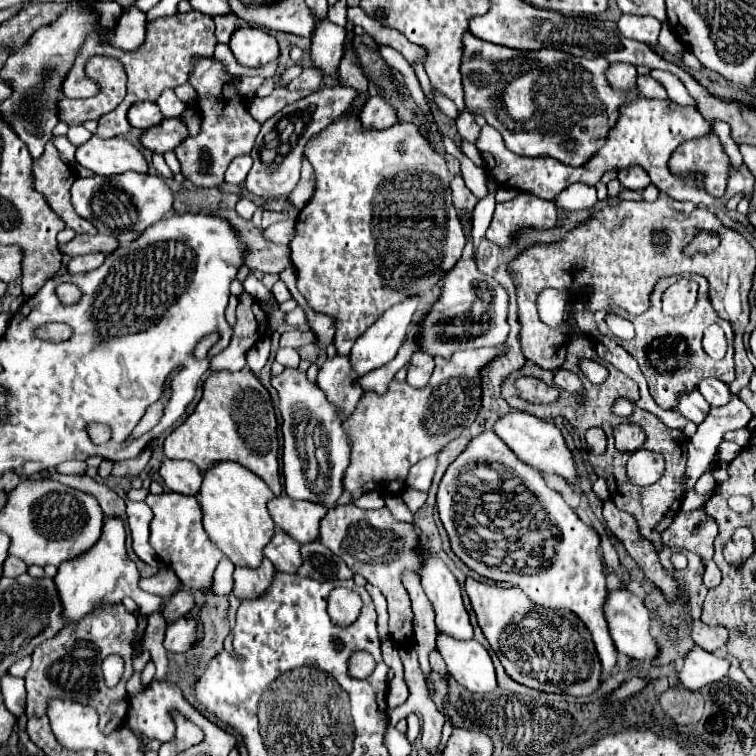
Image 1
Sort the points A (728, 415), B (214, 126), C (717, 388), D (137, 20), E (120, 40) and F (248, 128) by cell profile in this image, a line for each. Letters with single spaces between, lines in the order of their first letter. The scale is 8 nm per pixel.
A
B F
C
D E

